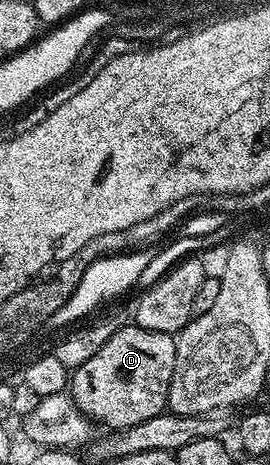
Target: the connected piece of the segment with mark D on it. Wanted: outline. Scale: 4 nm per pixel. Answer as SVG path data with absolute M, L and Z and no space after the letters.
M137 325L120 328L108 342L102 346L84 365L77 367L71 374L70 396L74 404L87 418L96 423L104 423L109 430L122 430L138 425L150 417L158 416L167 408L167 393L171 385L172 373L175 371L176 339L168 333L156 333Z

